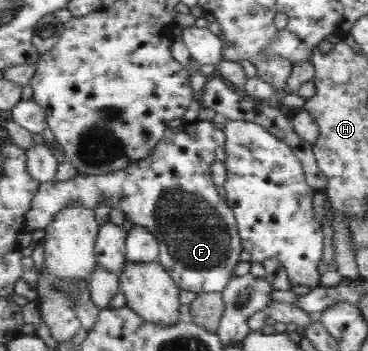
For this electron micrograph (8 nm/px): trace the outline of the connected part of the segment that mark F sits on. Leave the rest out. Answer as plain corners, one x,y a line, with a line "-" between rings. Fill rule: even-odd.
185,121
178,127
168,128
165,138
158,142
149,156
128,163
122,170
105,175
77,172
68,181
41,183
33,207
26,214
25,230
44,230
70,203
80,203
94,210
100,200
107,199
111,208
121,210
133,226
147,228
154,234
159,242
158,262
170,273
180,289
196,293
222,293
234,277
232,272
240,264
240,254
245,251
234,209
220,196
213,181
212,167
217,163
216,148
224,148
226,141
223,129
216,128
212,121

